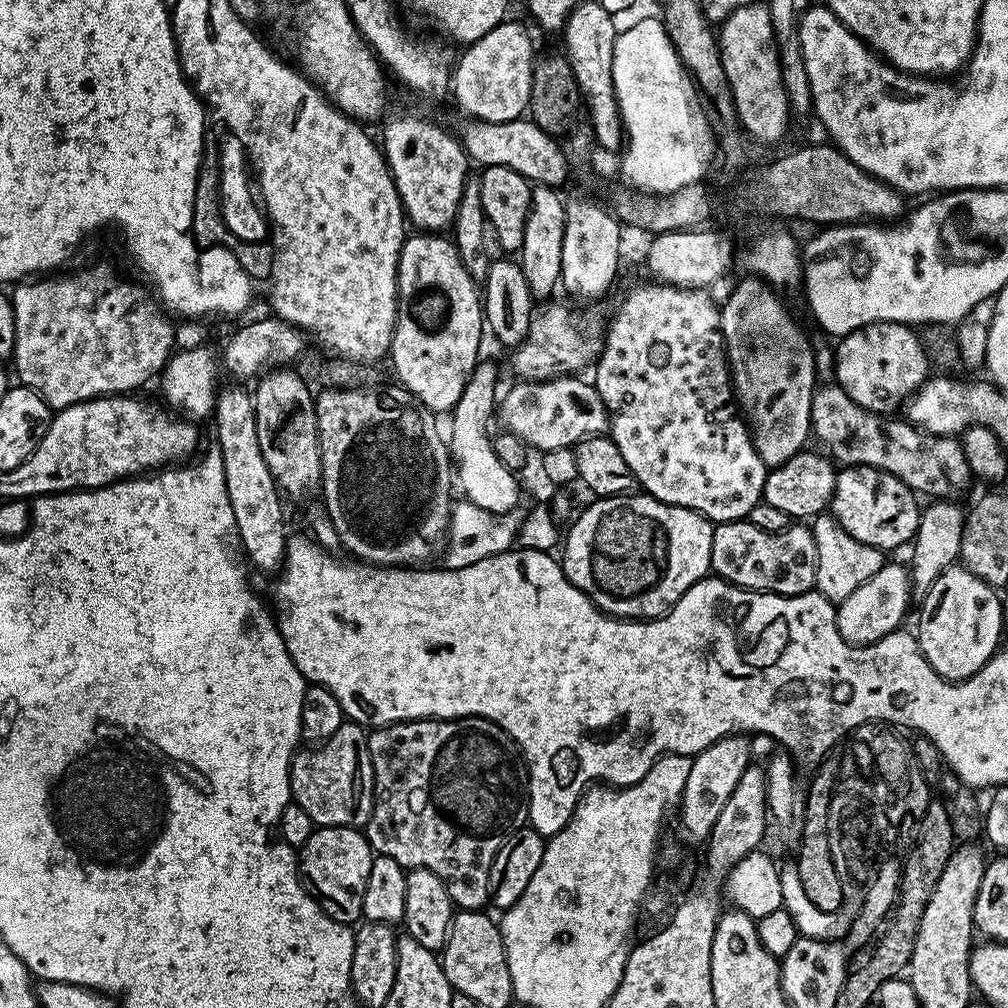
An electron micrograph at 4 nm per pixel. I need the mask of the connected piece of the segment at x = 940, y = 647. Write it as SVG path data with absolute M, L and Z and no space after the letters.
M963 563L951 564L930 586L930 590L919 601L920 621L914 627L914 635L920 644L920 653L944 680L953 682L970 678L994 655L1002 643L1000 631L1004 628L1004 608L1000 605L1001 593L982 578L978 578Z

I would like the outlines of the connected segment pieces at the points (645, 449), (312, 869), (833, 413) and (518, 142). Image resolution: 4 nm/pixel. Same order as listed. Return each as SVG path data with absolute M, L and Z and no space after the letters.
M657 282L647 283L634 285L625 294L624 301L617 306L608 328L606 324L606 331L603 333L604 348L594 365L594 371L596 371L594 383L608 411L610 438L618 446L622 458L626 458L626 466L630 466L637 485L655 500L694 510L699 516L705 516L711 520L713 525L732 523L735 520L747 521L750 510L754 510L754 506L763 501L764 483L769 469L762 462L756 445L752 442L752 434L745 417L739 411L736 411L737 413L720 412L734 400L728 353L724 347L724 335L720 332L720 308L707 296L709 293L705 289L676 288L674 285Z
M317 827L298 849L300 882L326 915L339 924L355 925L364 915L364 895L373 855L361 829Z
M828 382L829 384L825 386L817 387L816 391L812 393L812 431L811 435L813 437L816 436L821 440L822 443L825 444L828 449L826 449L827 455L831 457L833 461L839 462L844 466L863 466L866 468L880 468L884 472L889 472L890 474L894 474L898 477L902 482L906 482L906 486L911 488L913 492L917 494L923 494L925 492L926 495L932 496L928 498L956 498L956 495L959 494L960 491L963 490L964 487L967 486L968 480L971 481L973 479L972 471L970 470L970 466L968 465L968 459L966 458L966 454L964 453L963 443L957 437L954 436L929 436L926 432L921 432L920 429L912 427L911 424L908 423L907 419L899 418L900 420L892 420L896 418L889 418L887 415L881 414L879 412L867 412L862 406L858 406L850 399L845 392L840 389L835 383Z
M521 118L510 122L486 122L469 119L464 128L462 143L464 153L473 165L480 164L484 168L490 166L506 166L518 174L522 174L533 185L546 184L560 186L570 173L570 165L563 147L548 133L542 131L531 119Z

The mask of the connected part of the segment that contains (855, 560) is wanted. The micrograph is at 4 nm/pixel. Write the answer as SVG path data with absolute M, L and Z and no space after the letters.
M821 514L811 521L810 529L816 547L816 583L815 591L820 592L833 605L841 604L862 582L874 578L878 570L886 563L883 551L869 544L858 542L850 534L842 530L842 526L836 523L836 517L831 514Z

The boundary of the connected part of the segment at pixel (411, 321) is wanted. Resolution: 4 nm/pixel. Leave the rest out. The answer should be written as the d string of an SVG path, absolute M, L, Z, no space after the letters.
M412 234L400 251L396 283L396 325L392 335L390 361L401 385L407 388L423 407L434 414L451 413L462 398L468 378L476 371L480 352L480 335L485 335L482 296L478 284L466 272L455 243L444 234Z

